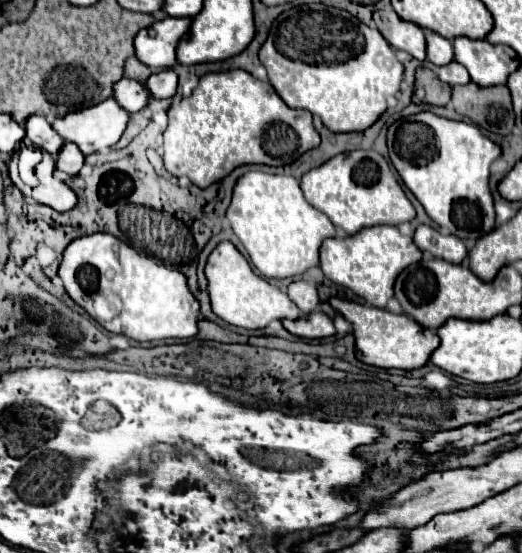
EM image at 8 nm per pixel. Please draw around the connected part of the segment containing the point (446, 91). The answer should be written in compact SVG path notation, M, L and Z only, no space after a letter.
M417 68L415 86L422 86L424 91L423 102L432 106L446 106L450 102L452 88L446 86L436 78L436 74L428 68Z

